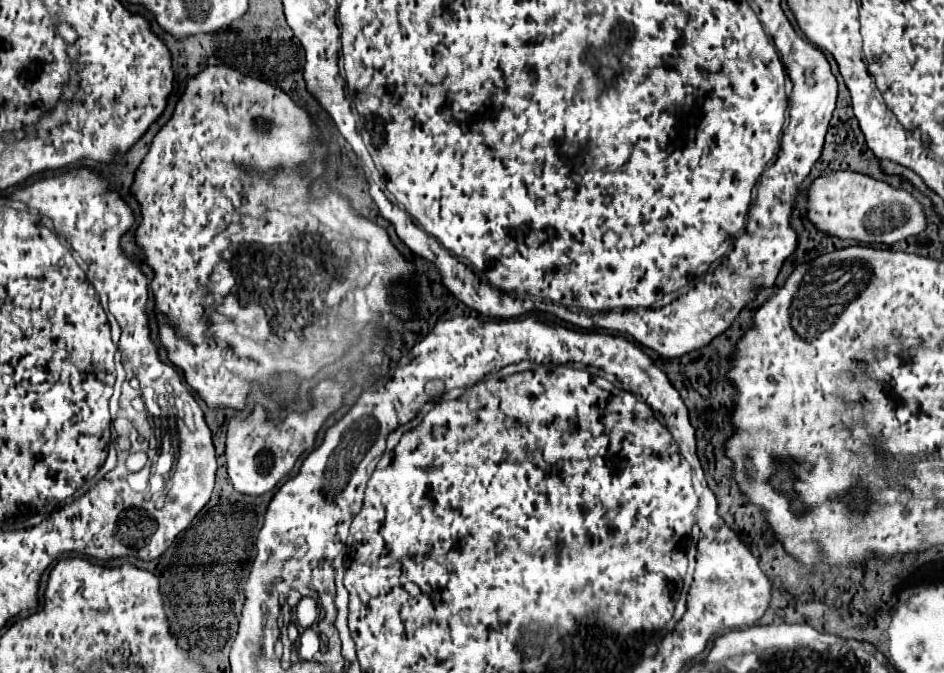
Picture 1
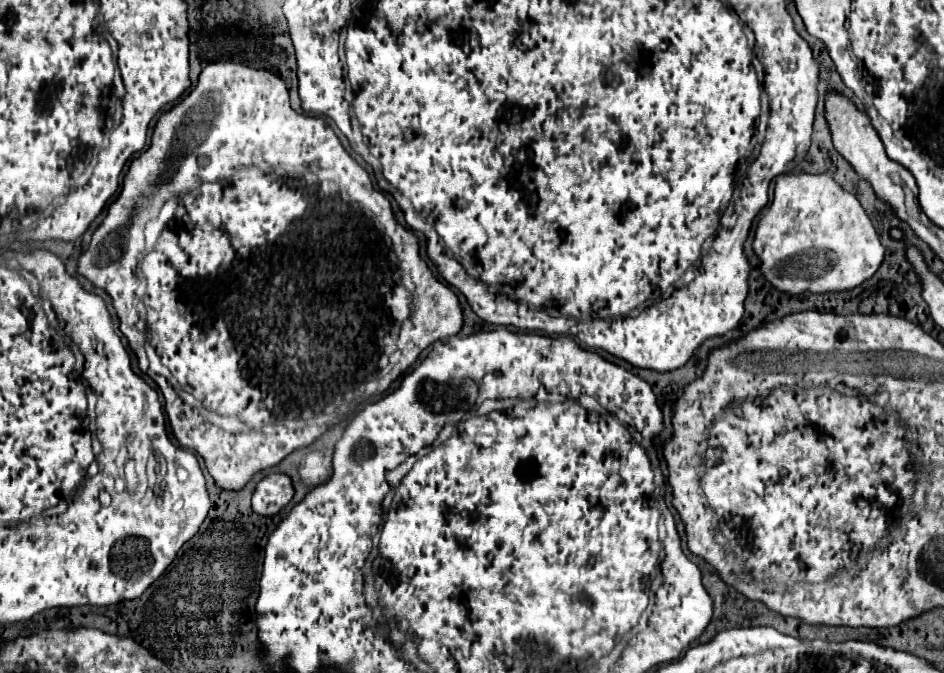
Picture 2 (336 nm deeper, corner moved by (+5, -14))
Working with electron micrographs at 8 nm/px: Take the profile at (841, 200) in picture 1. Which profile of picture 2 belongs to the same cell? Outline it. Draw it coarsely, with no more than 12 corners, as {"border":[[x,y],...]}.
{"border":[[782,174],[758,222],[788,294],[868,280],[884,246],[828,174]]}

